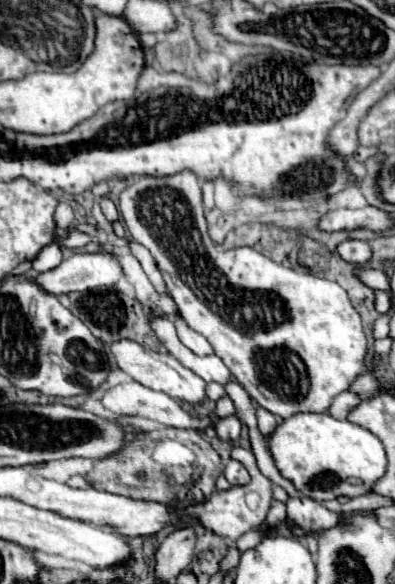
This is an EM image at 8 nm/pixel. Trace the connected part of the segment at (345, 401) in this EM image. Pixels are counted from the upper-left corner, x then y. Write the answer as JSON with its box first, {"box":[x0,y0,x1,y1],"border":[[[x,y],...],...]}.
{"box":[330,391,360,421],"border":[[[344,391],[344,393],[340,393],[336,399],[334,399],[334,403],[332,403],[332,407],[330,407],[330,415],[332,417],[336,417],[336,419],[340,419],[340,421],[344,421],[346,419],[346,415],[348,415],[348,411],[350,409],[354,409],[356,405],[358,405],[360,401],[358,401],[358,397],[354,395],[354,393],[350,393],[350,391]]]}

